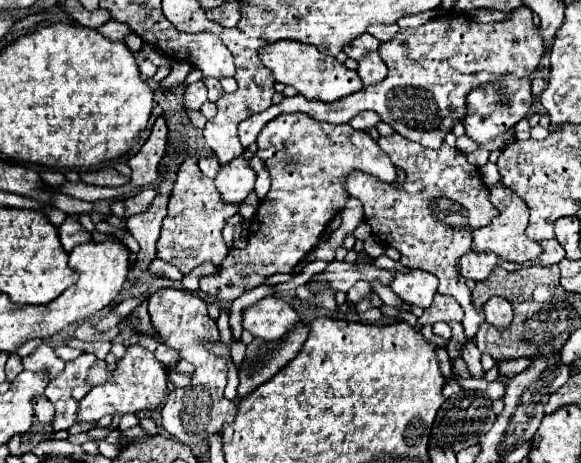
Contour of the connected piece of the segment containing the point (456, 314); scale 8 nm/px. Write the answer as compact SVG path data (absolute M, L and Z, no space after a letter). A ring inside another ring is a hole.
M437 294L433 304L423 312L423 315L418 320L420 325L433 325L437 322L457 321L461 322L463 318L463 310L459 308L457 300L453 296L443 296Z

